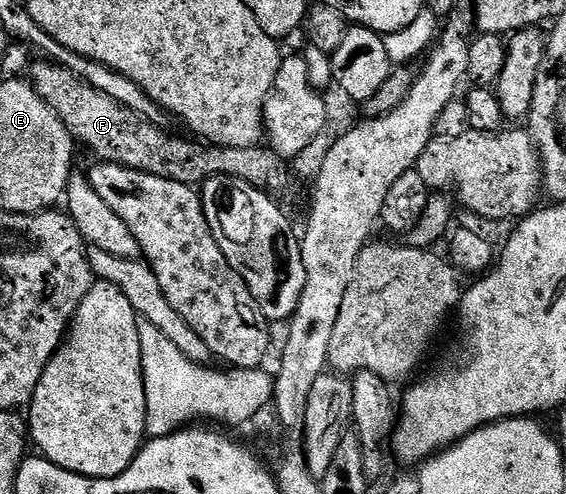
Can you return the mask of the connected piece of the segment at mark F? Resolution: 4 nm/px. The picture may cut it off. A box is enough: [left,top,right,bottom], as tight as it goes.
[28,62,293,197]

